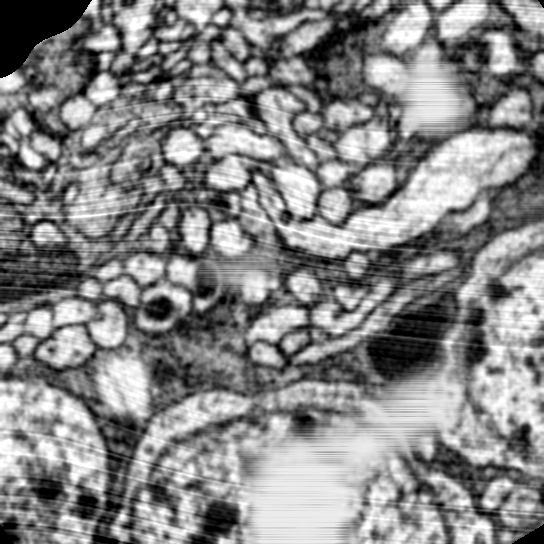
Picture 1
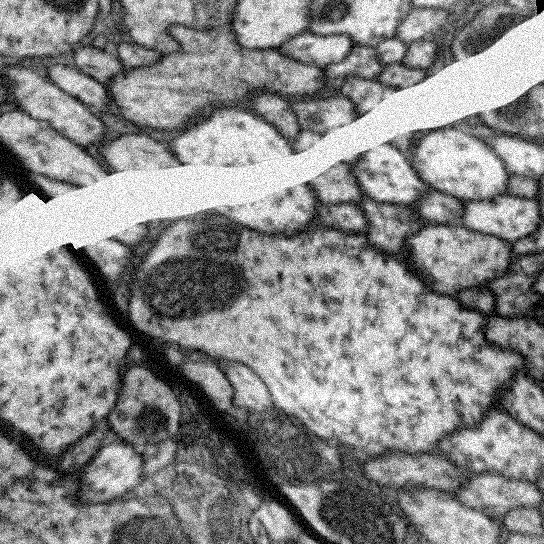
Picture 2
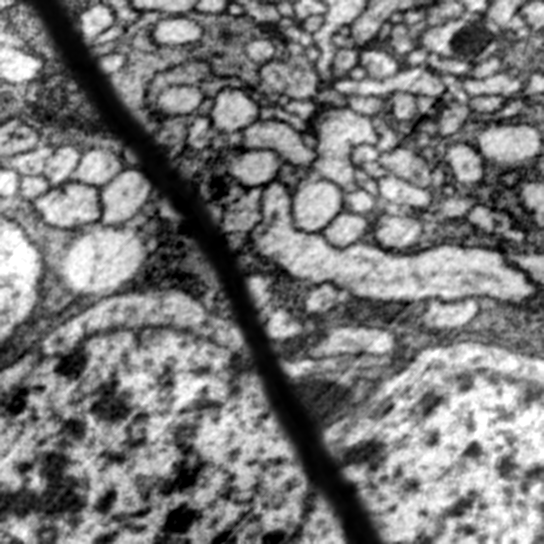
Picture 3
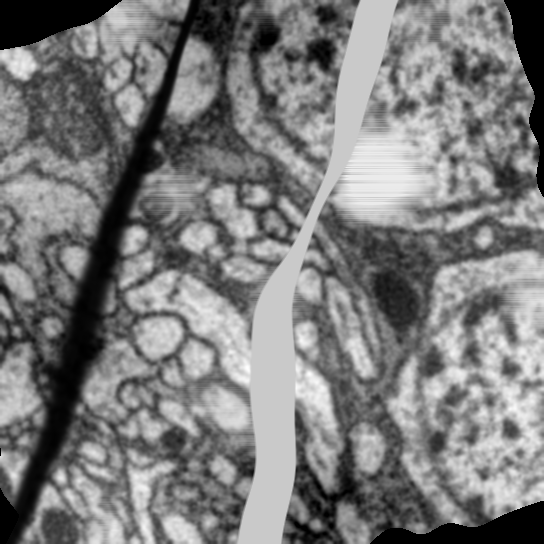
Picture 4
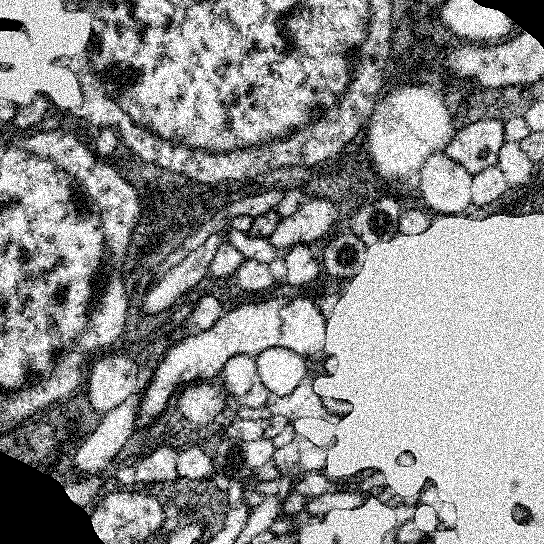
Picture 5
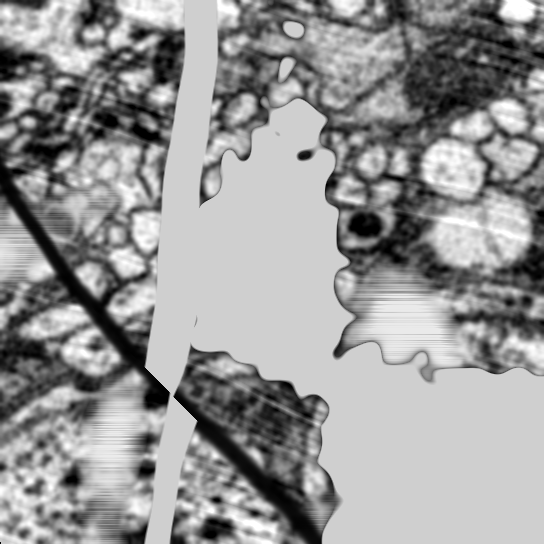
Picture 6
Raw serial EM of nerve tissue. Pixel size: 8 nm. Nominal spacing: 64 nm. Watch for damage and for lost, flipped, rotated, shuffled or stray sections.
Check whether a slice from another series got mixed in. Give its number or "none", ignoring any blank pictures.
2

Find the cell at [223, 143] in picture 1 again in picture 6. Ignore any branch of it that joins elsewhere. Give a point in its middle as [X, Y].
[236, 144]

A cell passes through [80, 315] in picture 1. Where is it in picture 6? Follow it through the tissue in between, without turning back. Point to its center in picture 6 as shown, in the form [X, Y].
[474, 127]

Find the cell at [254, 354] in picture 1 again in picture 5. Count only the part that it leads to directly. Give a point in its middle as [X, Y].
[293, 200]

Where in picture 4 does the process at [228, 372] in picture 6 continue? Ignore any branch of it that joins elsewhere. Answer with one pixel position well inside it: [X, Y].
[341, 311]

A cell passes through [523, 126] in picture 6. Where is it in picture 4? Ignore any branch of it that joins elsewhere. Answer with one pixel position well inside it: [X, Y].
[116, 77]

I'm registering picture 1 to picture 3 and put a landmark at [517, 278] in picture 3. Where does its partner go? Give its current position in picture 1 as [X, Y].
[497, 150]

